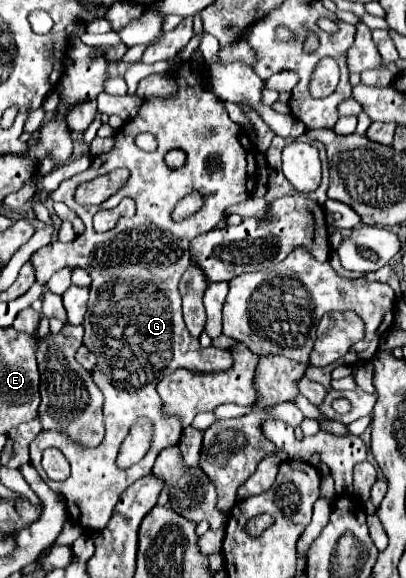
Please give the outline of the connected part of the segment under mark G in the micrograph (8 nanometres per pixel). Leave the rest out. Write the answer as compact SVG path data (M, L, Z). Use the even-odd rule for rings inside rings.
M184 62L176 68L172 78L178 82L178 96L142 102L138 114L116 132L114 148L106 154L94 156L86 172L64 180L52 194L52 200L60 200L78 212L86 224L86 232L74 242L52 242L32 256L36 280L40 284L46 284L50 276L64 266L84 268L92 276L88 314L84 316L82 326L86 330L84 346L98 356L92 378L104 394L106 436L96 448L86 448L62 432L40 432L30 444L30 464L38 470L40 478L66 500L70 516L86 530L102 530L108 524L120 494L138 478L152 472L154 460L162 448L178 444L178 434L182 432L178 418L164 418L160 412L156 384L160 382L162 372L186 368L195 374L219 373L230 370L234 362L230 350L220 350L214 346L202 348L200 342L188 334L182 318L178 282L190 264L190 240L212 230L228 206L250 198L256 186L256 146L248 134L244 134L244 130L230 120L224 102L206 88L206 76L202 70L194 68L190 62ZM140 132L154 134L158 140L158 150L140 150L134 144L134 138ZM174 148L184 150L188 156L182 170L170 170L164 164L164 154ZM118 168L130 170L128 184L124 184L106 202L100 206L80 206L74 200L74 192L80 184ZM192 190L198 190L204 196L204 206L188 220L176 224L170 218L170 212L176 202ZM124 196L134 198L136 214L132 218L120 218L114 230L98 234L92 228L92 216L98 210L116 208ZM142 416L154 426L150 450L138 464L128 470L120 470L116 466L118 448L134 422ZM50 446L60 448L72 466L72 474L64 482L50 480L42 470L42 452Z

